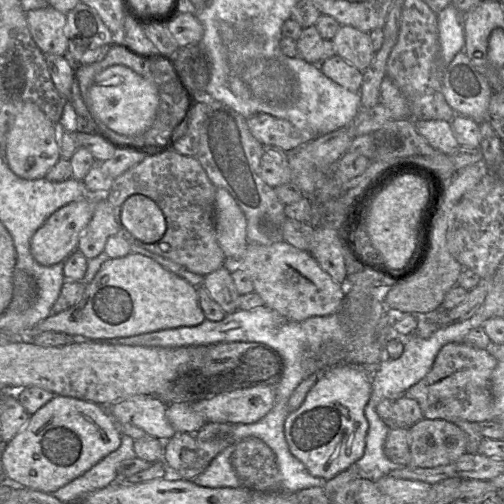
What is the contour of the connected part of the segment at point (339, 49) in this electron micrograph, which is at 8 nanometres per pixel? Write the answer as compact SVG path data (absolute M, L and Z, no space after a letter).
M341 26L332 39L336 55L364 72L373 61L373 49L369 33L352 26Z

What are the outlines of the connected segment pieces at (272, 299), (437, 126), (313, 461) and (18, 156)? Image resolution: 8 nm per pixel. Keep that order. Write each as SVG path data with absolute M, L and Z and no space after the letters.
M286 241L272 245L248 243L237 264L251 278L254 292L267 306L292 321L304 321L314 316L339 312L345 301L346 287L337 283L322 269L309 251L301 250Z
M444 120L414 121L417 132L436 150L450 155L459 144L454 136L450 122Z
M357 365L329 367L320 374L301 406L288 413L284 434L289 450L311 475L332 479L364 455L369 428L364 410L372 393L371 376L371 371Z
M24 102L7 134L5 161L9 169L24 180L38 180L61 159L58 145L59 129L45 113L33 102Z

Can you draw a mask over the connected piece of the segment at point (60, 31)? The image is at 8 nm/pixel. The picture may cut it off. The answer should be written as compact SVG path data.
M48 6L26 12L31 36L43 54L66 56L66 14Z

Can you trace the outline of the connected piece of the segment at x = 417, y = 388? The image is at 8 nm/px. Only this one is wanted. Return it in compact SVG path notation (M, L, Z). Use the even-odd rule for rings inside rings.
M464 342L448 343L437 354L428 374L407 389L404 396L418 402L425 419L442 419L453 423L458 420L495 420L491 377L496 365L496 358L486 349L476 348Z

